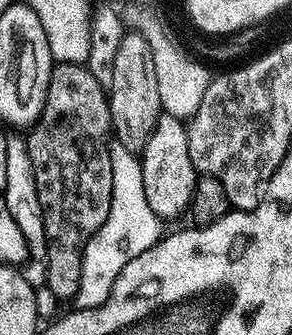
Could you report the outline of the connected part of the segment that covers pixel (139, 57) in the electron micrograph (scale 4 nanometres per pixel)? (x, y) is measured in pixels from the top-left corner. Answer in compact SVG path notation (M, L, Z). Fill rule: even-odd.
M138 32L125 34L115 55L113 69L113 84L108 91L113 138L129 153L139 156L142 155L149 138L153 136L157 120L162 114L162 98L157 85L153 54L142 35Z

